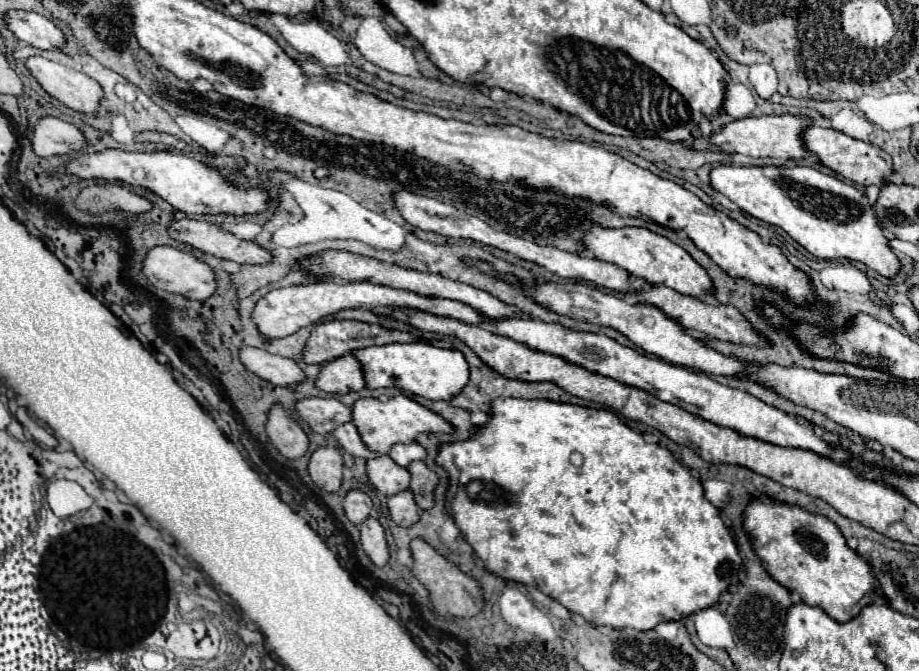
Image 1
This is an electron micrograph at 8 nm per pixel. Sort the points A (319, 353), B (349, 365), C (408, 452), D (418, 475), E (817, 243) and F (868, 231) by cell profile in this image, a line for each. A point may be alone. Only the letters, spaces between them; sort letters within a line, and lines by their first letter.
A
B
C
D
E F

